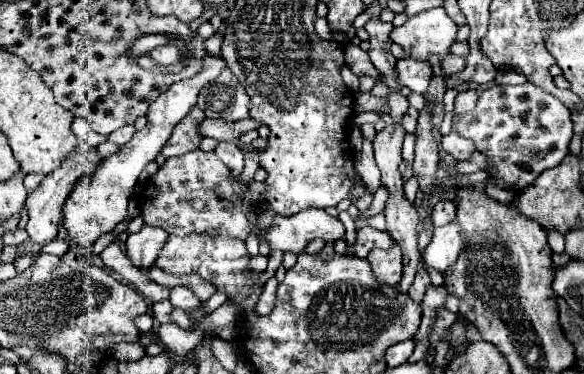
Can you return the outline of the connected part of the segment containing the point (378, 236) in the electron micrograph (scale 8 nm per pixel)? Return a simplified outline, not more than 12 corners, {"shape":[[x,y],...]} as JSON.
{"shape":[[358,230],[354,256],[366,258],[372,248],[392,248],[388,232]]}

